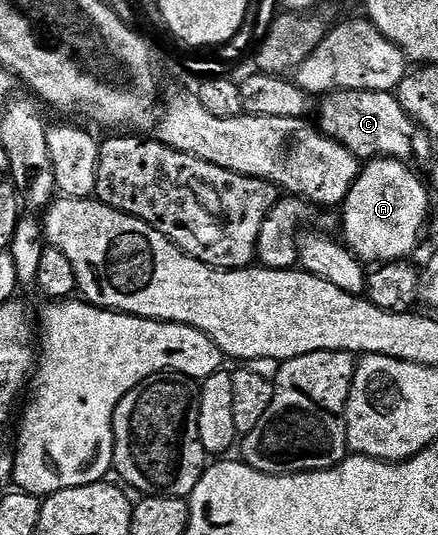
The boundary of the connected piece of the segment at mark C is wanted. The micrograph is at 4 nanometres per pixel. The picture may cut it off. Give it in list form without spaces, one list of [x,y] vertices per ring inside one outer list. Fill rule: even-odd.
[[[346,89],[336,90],[322,101],[320,133],[346,148],[358,160],[368,161],[376,156],[392,156],[399,160],[410,158],[417,127],[401,107],[396,94]]]

